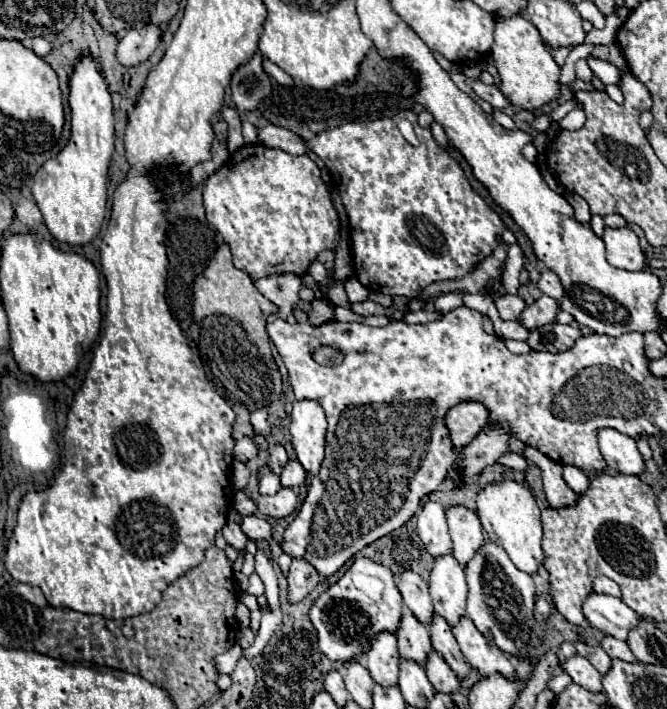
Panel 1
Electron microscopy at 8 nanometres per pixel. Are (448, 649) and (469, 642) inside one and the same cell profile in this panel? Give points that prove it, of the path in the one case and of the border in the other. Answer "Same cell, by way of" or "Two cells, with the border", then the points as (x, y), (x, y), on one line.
Two cells, with the border (451, 627), (452, 634), (454, 634), (456, 642), (460, 645), (460, 650), (462, 651), (464, 658), (468, 661), (468, 664), (471, 666), (471, 669)

